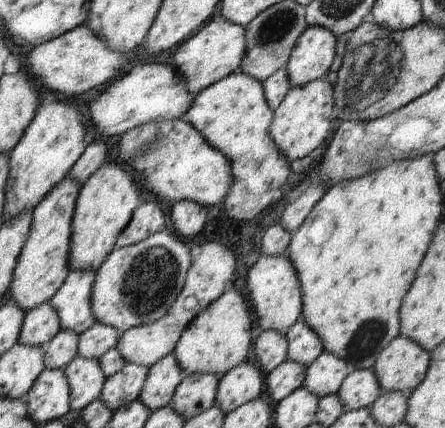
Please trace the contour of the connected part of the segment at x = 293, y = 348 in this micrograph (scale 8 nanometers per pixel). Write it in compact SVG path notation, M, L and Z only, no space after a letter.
M301 319L289 327L285 336L290 361L308 367L324 352L320 338Z

